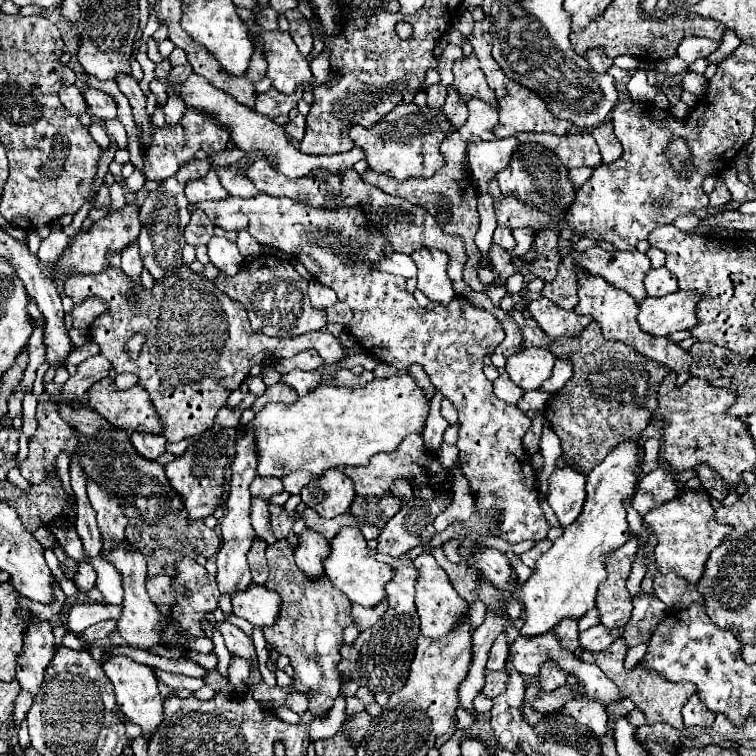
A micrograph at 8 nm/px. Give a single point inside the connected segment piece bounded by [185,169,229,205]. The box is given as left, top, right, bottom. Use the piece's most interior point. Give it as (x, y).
(207, 189)

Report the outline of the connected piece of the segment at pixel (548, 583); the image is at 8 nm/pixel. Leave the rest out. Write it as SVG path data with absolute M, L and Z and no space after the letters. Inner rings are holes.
M625 439L615 445L611 455L603 459L587 475L587 499L575 523L563 529L563 535L553 541L553 547L543 553L533 569L533 575L521 585L519 599L525 611L521 635L541 635L551 631L561 619L579 619L595 607L599 583L607 577L607 557L629 539L625 503L635 497L641 479L641 441Z

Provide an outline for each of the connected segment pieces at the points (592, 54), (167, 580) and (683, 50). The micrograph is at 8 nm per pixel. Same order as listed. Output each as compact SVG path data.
M589 49L589 51L585 51L583 57L597 73L605 73L613 65L613 59L609 59L603 49Z
M157 575L153 579L147 579L147 593L151 595L151 601L157 605L175 605L175 591L173 591L173 577Z
M687 37L677 47L677 57L683 59L687 65L701 57L709 57L719 47L719 41L705 39L705 37Z

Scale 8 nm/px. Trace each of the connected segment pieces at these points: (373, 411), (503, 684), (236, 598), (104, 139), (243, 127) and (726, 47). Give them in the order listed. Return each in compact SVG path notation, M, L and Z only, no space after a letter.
M397 375L389 379L373 379L367 385L359 387L337 387L337 385L319 385L305 397L299 397L293 405L271 403L263 407L255 419L245 427L255 433L259 465L257 475L283 477L293 471L309 471L311 475L321 475L331 467L347 467L347 465L367 465L369 459L377 453L391 453L399 447L399 443L411 433L423 433L425 419L429 413L431 399L425 391L415 383L411 375Z
M485 671L485 687L483 693L489 699L495 699L497 695L501 695L507 689L509 683L509 673L507 671Z
M251 583L245 591L237 591L231 597L233 613L247 619L251 625L267 627L275 623L279 613L279 595L275 591Z
M92 123L88 129L93 139L99 143L102 149L104 151L107 150L111 144L111 139L109 138L106 130L103 130L104 128L97 123Z
M191 73L191 75L183 81L183 85L181 85L181 97L183 97L183 101L185 101L187 105L191 105L191 107L195 107L195 109L199 109L199 111L205 111L205 113L213 113L213 117L215 117L221 125L227 125L227 127L231 129L231 137L233 137L235 145L237 145L239 149L243 149L245 153L263 151L267 157L273 155L275 167L277 167L283 175L287 175L287 177L303 177L303 175L307 175L311 169L317 169L317 167L323 167L323 169L327 169L327 171L331 171L331 173L343 171L343 169L353 167L359 159L365 157L365 151L359 149L359 147L355 147L355 149L351 149L351 151L347 151L347 153L329 155L329 157L305 155L305 153L301 153L299 149L295 149L295 147L289 143L289 139L285 137L283 129L281 129L277 123L273 123L271 119L259 115L259 113L253 111L251 107L241 105L237 99L233 99L233 97L227 95L227 93L223 93L221 89L215 89L205 77L195 75L195 73Z
M727 29L727 31L723 33L723 37L721 37L721 47L719 47L711 57L719 57L719 61L721 61L721 59L725 59L731 51L735 51L735 49L739 47L739 43L741 43L739 37L737 37L731 29Z

